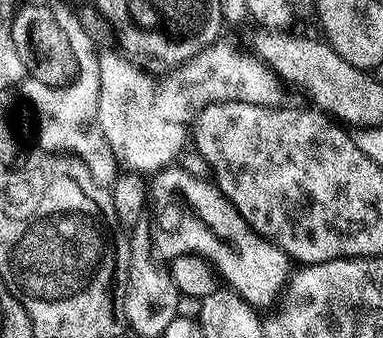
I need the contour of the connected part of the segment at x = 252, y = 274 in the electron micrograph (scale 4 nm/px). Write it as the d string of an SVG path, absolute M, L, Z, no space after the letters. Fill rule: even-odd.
M181 166L163 168L151 177L150 200L153 205L156 203L156 224L160 234L158 230L154 244L161 257L203 256L222 277L223 283L225 280L228 283L225 285L253 308L264 310L270 306L267 304L273 305L277 301L290 279L290 258L277 244L259 236L211 179L196 178Z

